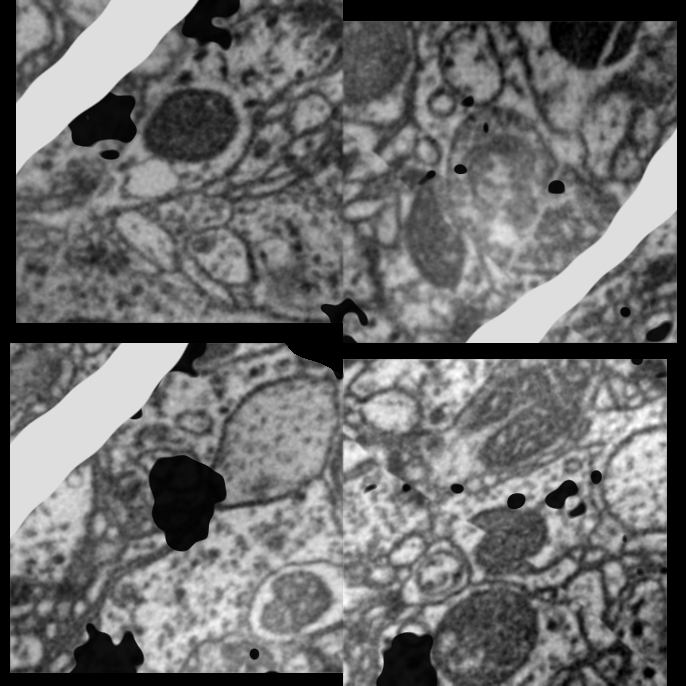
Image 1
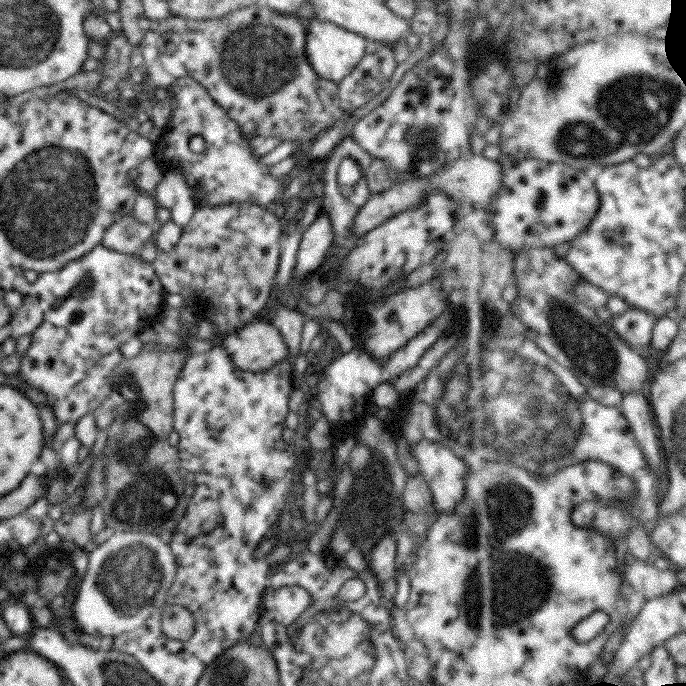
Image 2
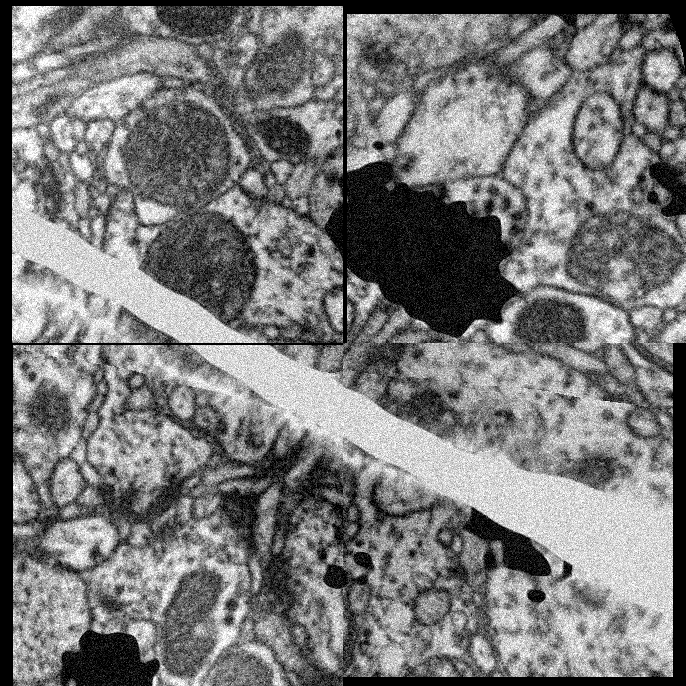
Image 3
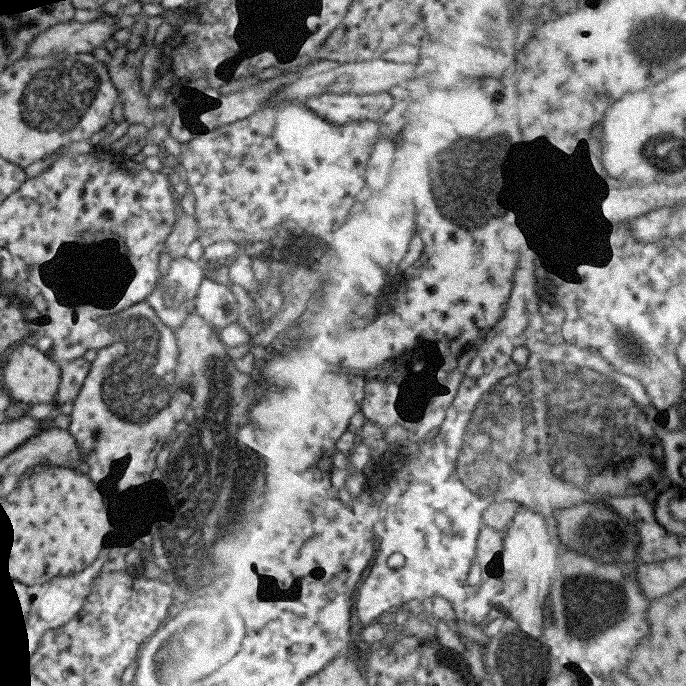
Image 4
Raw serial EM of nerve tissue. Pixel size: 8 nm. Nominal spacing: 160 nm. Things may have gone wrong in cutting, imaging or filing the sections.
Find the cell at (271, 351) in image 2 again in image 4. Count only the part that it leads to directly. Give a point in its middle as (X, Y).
(280, 411)

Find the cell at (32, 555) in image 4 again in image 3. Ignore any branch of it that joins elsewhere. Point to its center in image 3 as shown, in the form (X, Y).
(29, 625)

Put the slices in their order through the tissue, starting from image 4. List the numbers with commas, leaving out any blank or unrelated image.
4, 1, 2, 3

